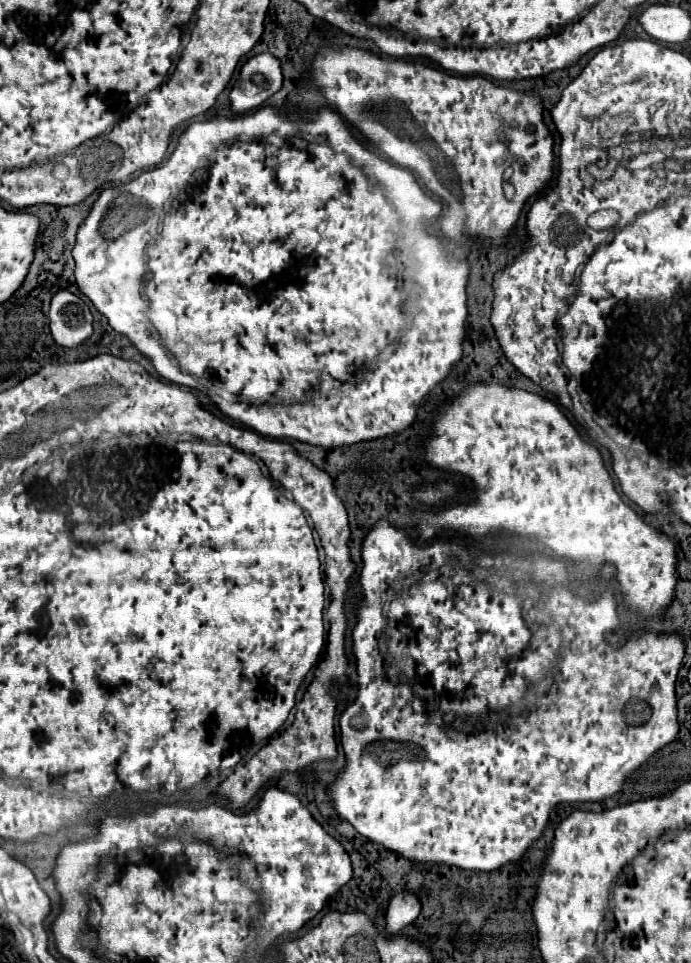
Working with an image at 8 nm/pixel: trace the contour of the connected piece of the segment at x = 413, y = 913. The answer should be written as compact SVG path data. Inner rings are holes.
M399 892L389 900L385 910L385 930L387 934L403 932L421 912L419 900L411 892Z

